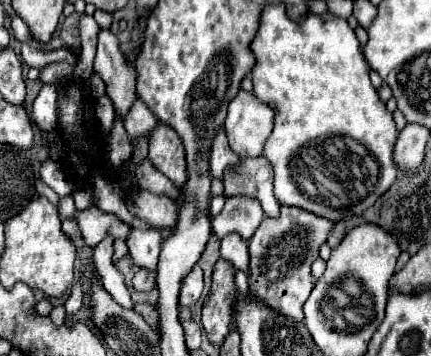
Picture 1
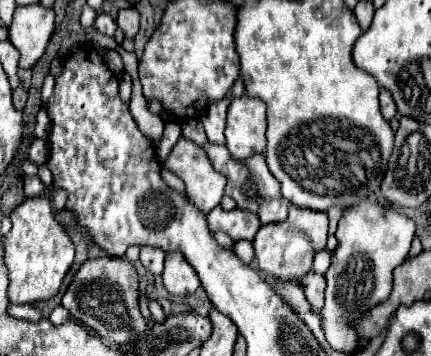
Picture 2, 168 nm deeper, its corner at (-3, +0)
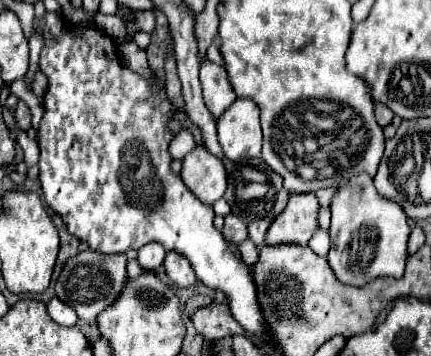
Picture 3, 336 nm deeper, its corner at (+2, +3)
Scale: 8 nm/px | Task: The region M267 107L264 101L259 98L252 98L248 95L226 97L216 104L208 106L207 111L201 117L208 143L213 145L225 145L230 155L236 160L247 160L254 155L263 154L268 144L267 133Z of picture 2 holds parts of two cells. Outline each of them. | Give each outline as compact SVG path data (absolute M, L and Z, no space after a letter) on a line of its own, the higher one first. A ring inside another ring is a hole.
M248 95L238 98L229 96L229 102L225 146L230 155L236 160L247 160L251 156L263 154L268 144L266 103Z
M229 97L220 100L216 104L208 106L207 111L201 117L208 143L213 145L225 145L225 124L229 102Z

